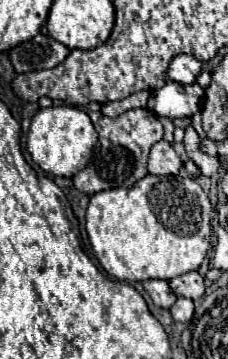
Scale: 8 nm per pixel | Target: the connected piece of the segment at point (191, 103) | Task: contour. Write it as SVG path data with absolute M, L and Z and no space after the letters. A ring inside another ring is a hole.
M167 81L161 89L151 91L147 107L167 119L183 119L183 117L193 117L199 113L203 105L203 89L195 85L181 85L175 81Z

